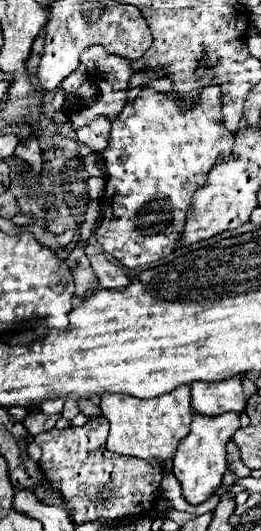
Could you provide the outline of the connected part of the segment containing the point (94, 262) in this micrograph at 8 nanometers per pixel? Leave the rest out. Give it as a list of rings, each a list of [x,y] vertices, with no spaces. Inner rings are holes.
[[[89,242],[85,246],[85,252],[87,252],[87,258],[91,262],[93,272],[99,278],[101,288],[107,288],[107,290],[125,290],[127,288],[129,278],[125,276],[125,272],[117,264],[109,262],[97,244]]]

